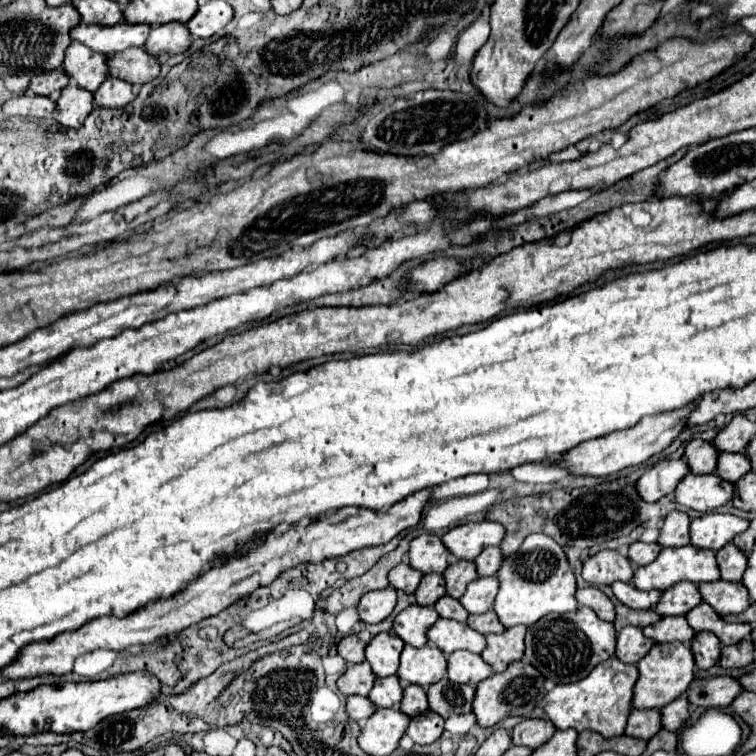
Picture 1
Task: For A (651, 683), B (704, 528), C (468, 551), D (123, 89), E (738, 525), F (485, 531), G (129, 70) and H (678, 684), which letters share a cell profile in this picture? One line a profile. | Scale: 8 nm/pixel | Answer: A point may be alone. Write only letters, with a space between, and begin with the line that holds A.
A H
B E
C F
D
G

